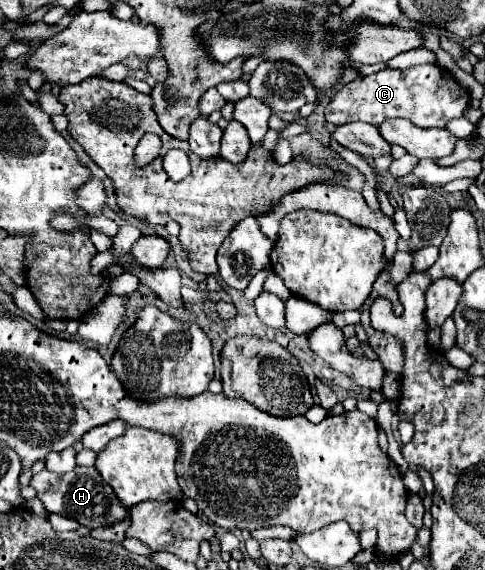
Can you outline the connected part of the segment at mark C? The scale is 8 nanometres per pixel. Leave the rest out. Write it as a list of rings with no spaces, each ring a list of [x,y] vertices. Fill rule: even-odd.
[[[419,65],[403,71],[385,69],[373,75],[357,77],[351,83],[343,85],[325,107],[325,121],[333,125],[365,121],[379,127],[387,119],[401,117],[425,129],[445,127],[451,119],[463,115],[467,109],[467,97],[469,93],[441,67]]]

